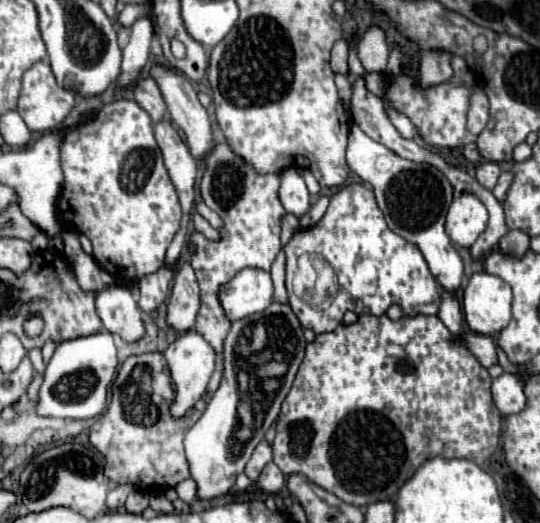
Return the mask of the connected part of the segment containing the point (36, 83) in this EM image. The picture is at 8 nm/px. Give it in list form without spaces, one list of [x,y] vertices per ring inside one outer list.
[[[44,60],[44,62],[36,62],[32,68],[28,68],[22,74],[22,88],[20,88],[16,112],[22,116],[22,120],[32,132],[44,132],[56,128],[68,116],[68,112],[74,106],[74,98],[76,98],[74,92],[68,92],[56,84],[50,64]]]

